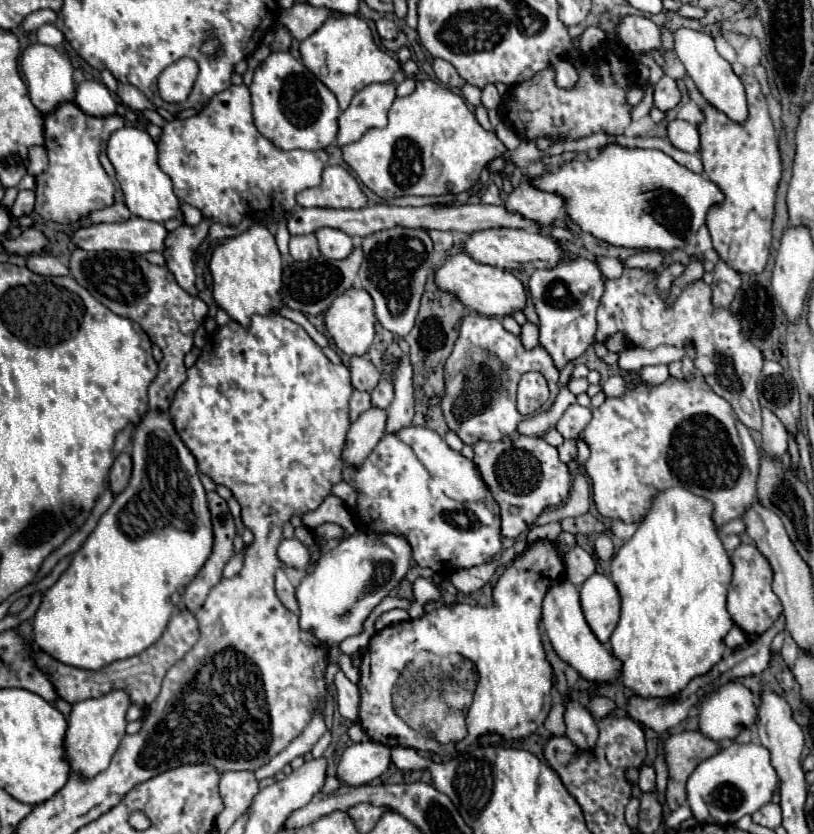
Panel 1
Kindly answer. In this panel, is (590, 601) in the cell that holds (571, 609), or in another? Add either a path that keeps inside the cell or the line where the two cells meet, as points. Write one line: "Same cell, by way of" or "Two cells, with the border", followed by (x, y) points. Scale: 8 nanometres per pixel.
Two cells, with the border (579, 589), (581, 608), (583, 614), (585, 615), (587, 624), (589, 624), (589, 626), (591, 627), (592, 633), (595, 634), (595, 636), (606, 645)

